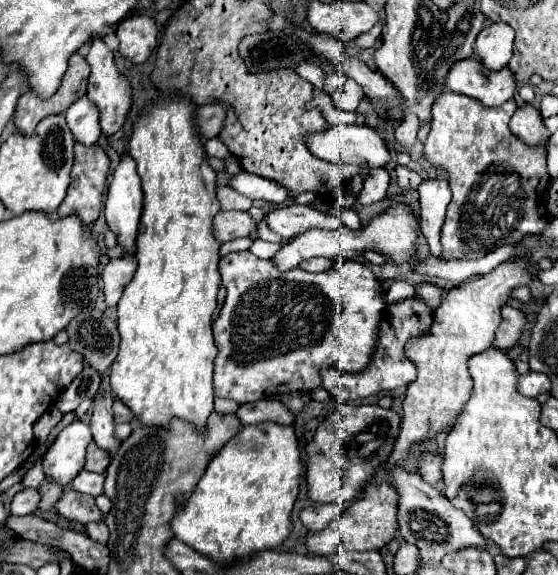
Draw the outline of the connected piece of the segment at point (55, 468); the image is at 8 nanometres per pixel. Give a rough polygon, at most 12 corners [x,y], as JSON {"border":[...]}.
{"border":[[70,422],[44,456],[44,472],[68,484],[82,470],[90,426]]}

